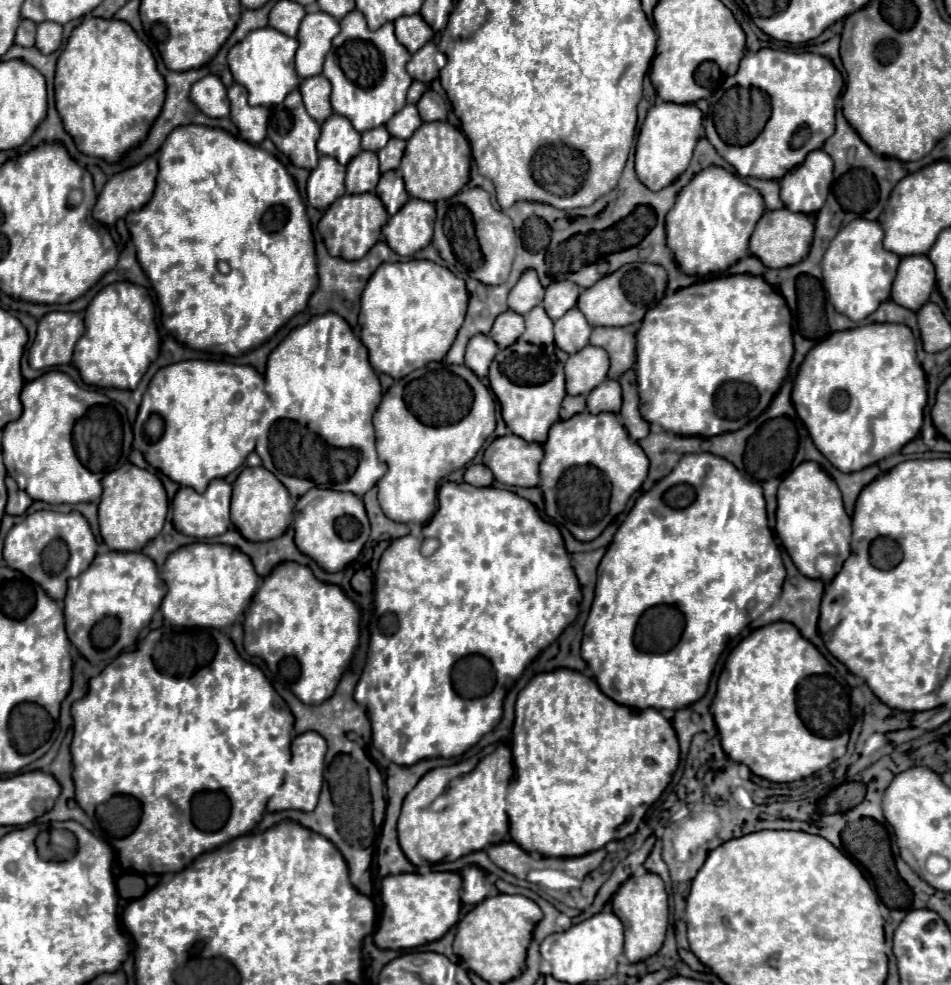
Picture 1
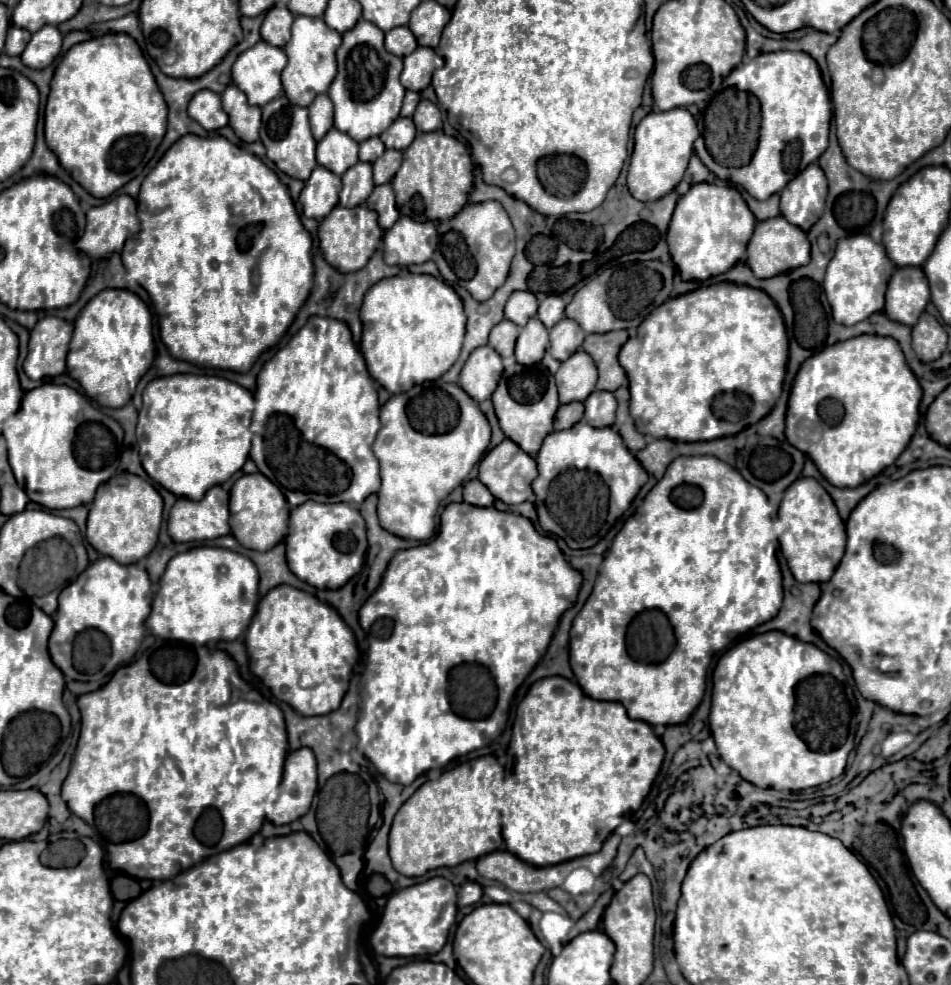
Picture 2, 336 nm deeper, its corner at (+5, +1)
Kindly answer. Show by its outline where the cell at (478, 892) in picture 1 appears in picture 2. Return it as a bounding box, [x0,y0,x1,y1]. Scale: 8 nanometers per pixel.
[457,882,483,906]

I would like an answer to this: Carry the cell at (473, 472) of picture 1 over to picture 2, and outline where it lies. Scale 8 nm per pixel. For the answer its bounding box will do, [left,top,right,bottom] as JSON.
[463,480,493,506]

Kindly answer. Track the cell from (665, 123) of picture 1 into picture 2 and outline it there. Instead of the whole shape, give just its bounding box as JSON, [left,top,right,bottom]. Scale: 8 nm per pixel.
[627,108,699,200]

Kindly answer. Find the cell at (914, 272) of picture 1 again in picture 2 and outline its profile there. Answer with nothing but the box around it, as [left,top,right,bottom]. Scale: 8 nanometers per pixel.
[885,268,929,326]

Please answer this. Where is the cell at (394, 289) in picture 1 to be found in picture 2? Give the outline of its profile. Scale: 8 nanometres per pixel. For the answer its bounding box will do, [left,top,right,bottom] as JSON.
[361,274,465,394]

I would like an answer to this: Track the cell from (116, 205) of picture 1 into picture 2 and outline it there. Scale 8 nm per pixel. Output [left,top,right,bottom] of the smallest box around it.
[77,194,140,258]

